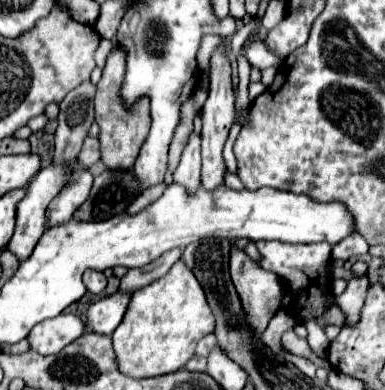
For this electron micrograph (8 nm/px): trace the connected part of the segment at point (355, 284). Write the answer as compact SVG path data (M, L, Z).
M354 278L348 282L346 290L336 296L336 304L346 316L344 326L354 326L360 320L360 310L366 300L366 288L368 288L368 278Z

